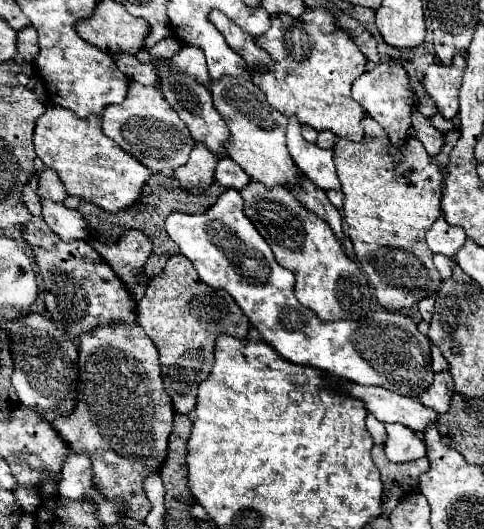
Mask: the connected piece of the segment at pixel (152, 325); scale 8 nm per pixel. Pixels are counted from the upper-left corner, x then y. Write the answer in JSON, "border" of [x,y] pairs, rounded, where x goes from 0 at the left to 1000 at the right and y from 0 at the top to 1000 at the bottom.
{"border":[[[376,480],[351,484],[339,510],[306,533],[298,563],[285,571],[281,609],[302,624],[306,639],[326,658],[339,733],[372,783],[393,783],[405,771],[409,730],[438,699],[442,639],[450,631],[508,639],[517,624],[517,605],[504,597],[483,563],[459,544],[421,537],[397,495]]]}

